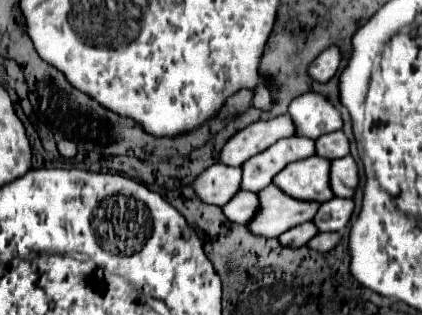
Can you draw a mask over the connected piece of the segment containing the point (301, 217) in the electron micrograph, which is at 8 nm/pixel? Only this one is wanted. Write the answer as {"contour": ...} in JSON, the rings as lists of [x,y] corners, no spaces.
{"contour":[[[274,184],[260,190],[258,196],[260,210],[252,216],[252,222],[248,222],[246,228],[264,238],[278,238],[286,230],[312,220],[320,206],[318,202],[294,200]]]}

